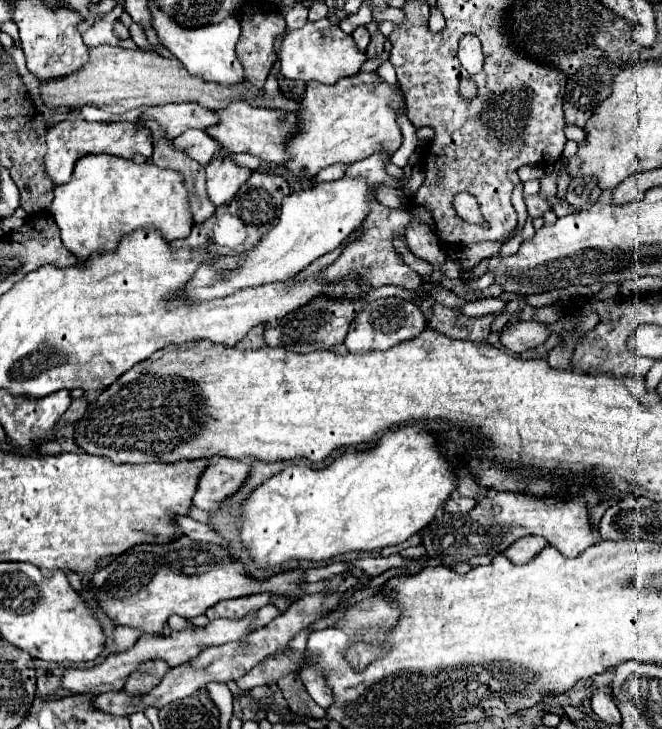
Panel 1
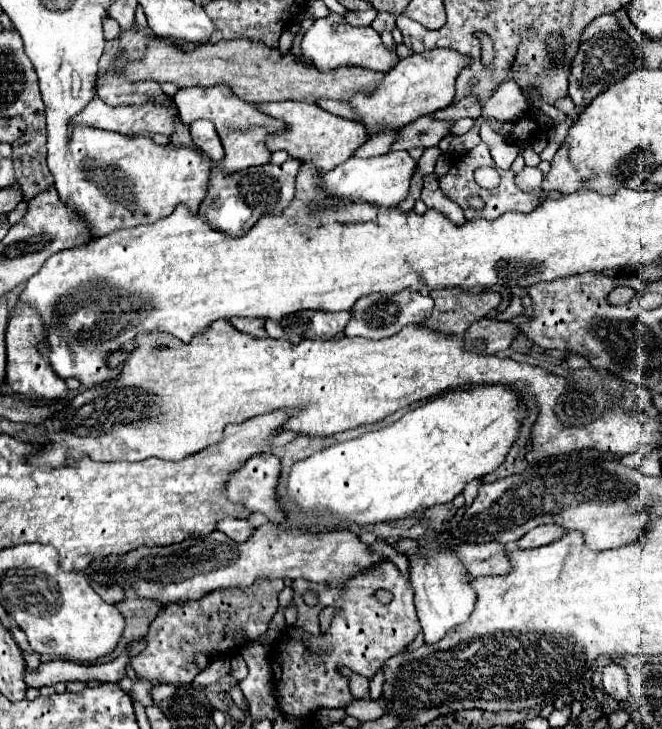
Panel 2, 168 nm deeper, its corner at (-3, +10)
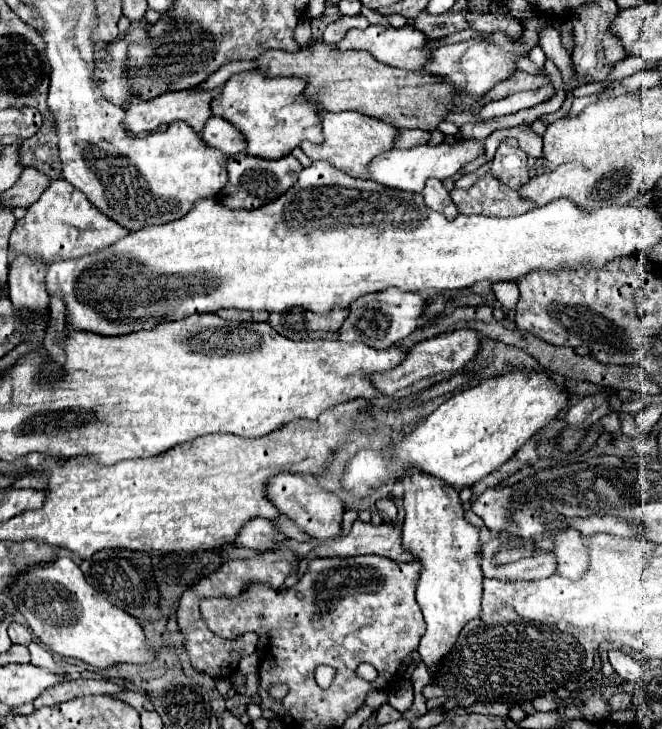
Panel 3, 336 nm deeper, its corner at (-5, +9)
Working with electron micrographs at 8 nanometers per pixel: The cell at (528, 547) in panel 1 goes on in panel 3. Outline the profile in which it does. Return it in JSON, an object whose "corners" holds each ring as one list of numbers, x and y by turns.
{"corners":[[559,530,551,536,553,554,557,558,557,572,565,578,581,578,587,570,587,552,583,550,583,538,577,530]]}

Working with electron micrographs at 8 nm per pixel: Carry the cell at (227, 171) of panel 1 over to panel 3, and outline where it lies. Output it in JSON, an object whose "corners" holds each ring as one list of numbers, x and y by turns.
{"corners":[[255,72,233,74,227,84,221,88,219,96,213,98,211,110,215,116,221,116,233,124,245,138,245,150,251,156,277,160,287,156,303,140,319,142,319,108,301,100,305,82,299,78,265,78]]}

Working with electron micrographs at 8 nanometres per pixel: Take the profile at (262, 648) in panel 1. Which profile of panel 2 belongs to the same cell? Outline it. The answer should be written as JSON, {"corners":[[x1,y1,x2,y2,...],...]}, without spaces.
{"corners":[[135,683,135,687,133,687,133,697,141,703,141,705,145,705,145,707,149,707,149,705,153,705,153,701,151,701,151,697,149,697,149,689,151,689,151,685,149,683]]}

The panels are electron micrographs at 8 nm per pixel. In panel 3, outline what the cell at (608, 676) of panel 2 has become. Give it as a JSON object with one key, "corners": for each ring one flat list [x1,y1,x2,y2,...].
{"corners":[[609,650,609,662,625,682,637,682,643,674,641,664,619,650]]}

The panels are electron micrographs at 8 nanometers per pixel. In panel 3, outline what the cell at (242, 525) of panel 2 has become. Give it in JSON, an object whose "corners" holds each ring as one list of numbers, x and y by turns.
{"corners":[[251,518,235,538,235,546,239,548,253,548,253,550,271,550,277,542,273,542,273,536,279,534,279,540,285,536,271,526,265,518]]}

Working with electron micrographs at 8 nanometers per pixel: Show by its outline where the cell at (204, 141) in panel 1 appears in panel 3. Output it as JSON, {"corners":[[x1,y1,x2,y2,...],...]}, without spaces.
{"corners":[[211,116,201,132,201,138,209,148,219,150,225,156,231,156,243,150,243,138,239,138,239,132,223,118]]}

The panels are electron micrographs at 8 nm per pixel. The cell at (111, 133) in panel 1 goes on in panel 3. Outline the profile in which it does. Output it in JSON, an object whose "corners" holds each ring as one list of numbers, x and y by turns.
{"corners":[[181,90,181,92,167,92,167,94,161,94,161,96,155,96,151,100,139,100,131,106,125,108,125,120,123,120,123,128,125,130,131,130,135,134,143,132,143,130,157,130,159,126,169,126,173,122,185,122,189,124,195,132,201,132,203,126,205,126,205,120,211,114,211,98,217,94,217,90,213,92,191,92,191,90]]}

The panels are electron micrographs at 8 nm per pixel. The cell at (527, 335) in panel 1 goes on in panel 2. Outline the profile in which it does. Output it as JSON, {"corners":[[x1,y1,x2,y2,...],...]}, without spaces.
{"corners":[[483,319,483,321,475,321,465,331,463,341,465,341,465,349,471,349,475,345,475,341,483,341,485,343,483,353,493,355,493,353,507,349,517,333,519,333,517,325,493,321,493,319]]}

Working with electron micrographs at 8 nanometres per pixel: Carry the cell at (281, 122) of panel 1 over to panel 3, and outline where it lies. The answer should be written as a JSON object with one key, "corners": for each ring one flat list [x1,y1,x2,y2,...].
{"corners":[[323,110,323,112,319,112,319,118,321,118,321,128,323,128,323,142,321,144,303,142,301,150,311,160,327,160,327,162,331,162,331,166,335,166,337,170,341,170,353,178,367,178,367,164,371,162,371,158,389,150,397,136,397,128,393,128,391,124,379,122,379,120,375,120,371,116,363,116,359,112,331,114,331,112]]}

